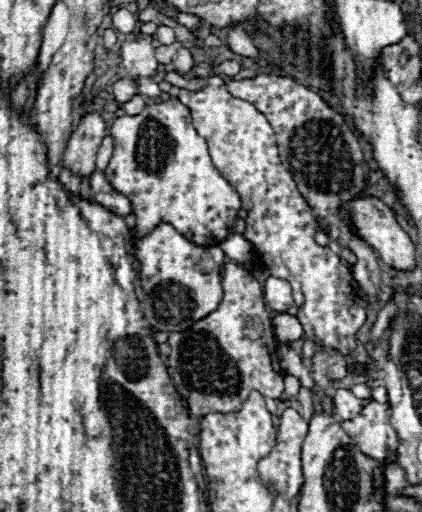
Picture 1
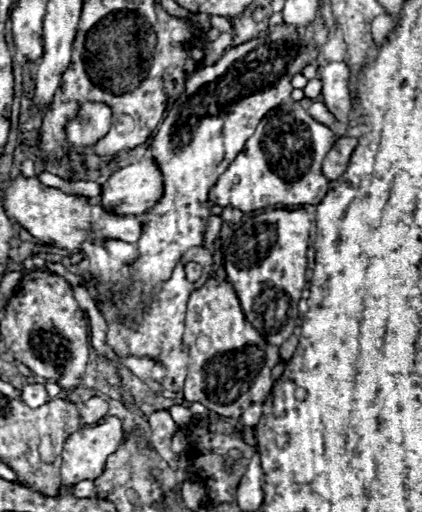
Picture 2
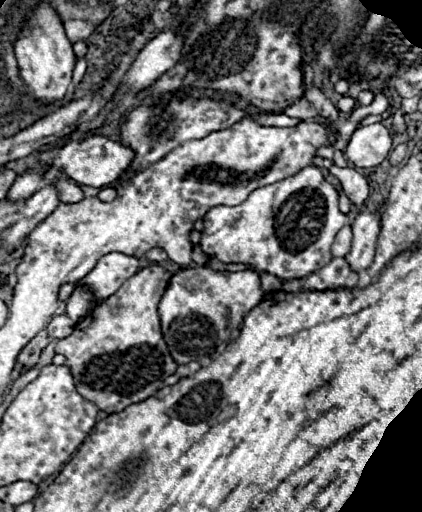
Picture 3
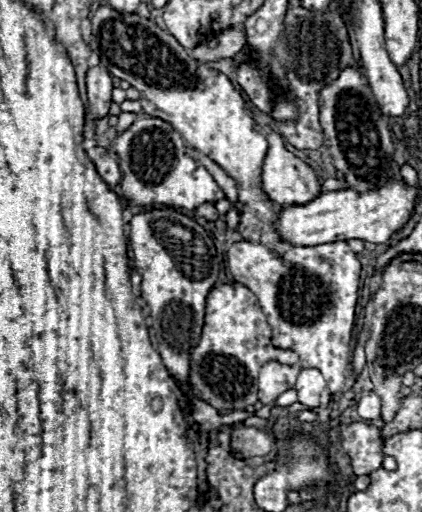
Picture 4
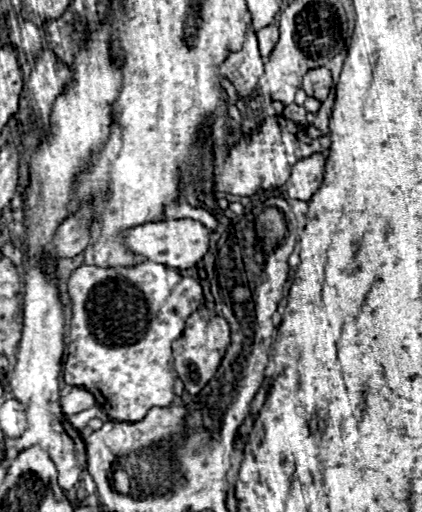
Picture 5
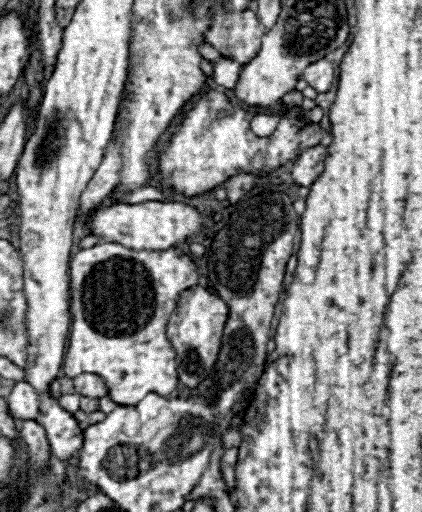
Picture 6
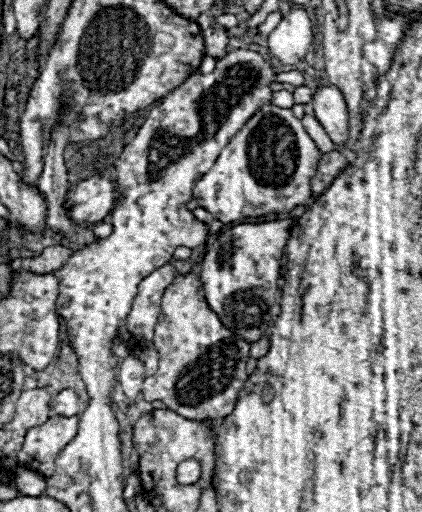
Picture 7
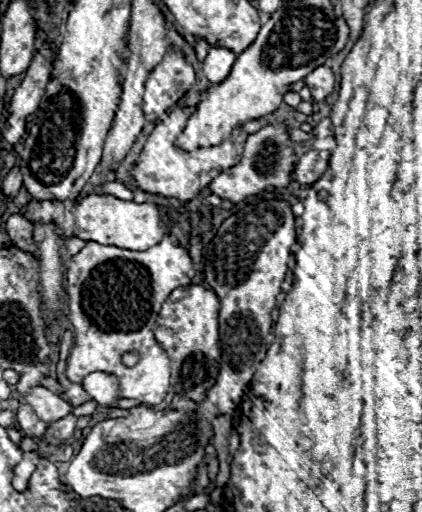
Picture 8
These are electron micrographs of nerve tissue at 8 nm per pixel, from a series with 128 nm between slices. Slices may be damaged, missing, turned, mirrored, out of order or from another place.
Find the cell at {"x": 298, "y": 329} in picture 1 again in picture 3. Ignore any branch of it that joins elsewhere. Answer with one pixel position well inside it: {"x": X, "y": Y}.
{"x": 79, "y": 304}

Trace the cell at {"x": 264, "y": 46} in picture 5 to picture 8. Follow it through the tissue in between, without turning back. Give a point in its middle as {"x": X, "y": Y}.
{"x": 270, "y": 0}

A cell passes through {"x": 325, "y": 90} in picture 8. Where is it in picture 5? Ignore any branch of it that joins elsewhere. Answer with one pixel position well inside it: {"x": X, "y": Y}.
{"x": 318, "y": 83}

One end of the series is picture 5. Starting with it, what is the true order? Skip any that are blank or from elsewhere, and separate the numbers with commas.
5, 6, 8, 4, 2, 7, 3, 1

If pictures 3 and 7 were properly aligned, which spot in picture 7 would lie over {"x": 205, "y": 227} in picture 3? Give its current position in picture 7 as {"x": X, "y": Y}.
{"x": 198, "y": 208}

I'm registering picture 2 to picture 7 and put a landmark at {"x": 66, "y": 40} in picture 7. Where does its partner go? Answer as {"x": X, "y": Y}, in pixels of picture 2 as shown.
{"x": 74, "y": 47}

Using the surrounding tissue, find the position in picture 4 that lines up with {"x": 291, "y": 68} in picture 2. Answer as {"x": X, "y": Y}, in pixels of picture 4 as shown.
{"x": 140, "y": 77}

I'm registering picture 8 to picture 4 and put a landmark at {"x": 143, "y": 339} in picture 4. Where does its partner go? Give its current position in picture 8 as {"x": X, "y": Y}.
{"x": 278, "y": 339}

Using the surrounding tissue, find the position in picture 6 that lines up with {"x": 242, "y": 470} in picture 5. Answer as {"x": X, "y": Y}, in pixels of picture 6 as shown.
{"x": 243, "y": 456}

